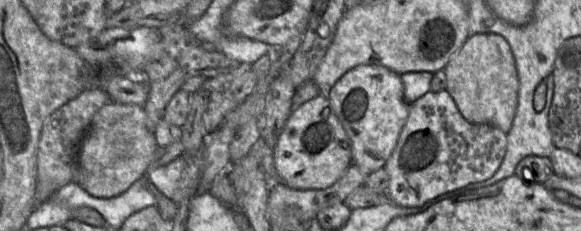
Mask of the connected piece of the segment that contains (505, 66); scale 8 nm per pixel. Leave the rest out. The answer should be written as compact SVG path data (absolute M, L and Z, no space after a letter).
M494 33L470 36L444 68L446 91L460 114L469 122L489 124L507 134L518 104L519 80L512 51L507 41Z

